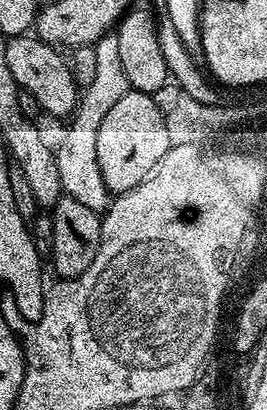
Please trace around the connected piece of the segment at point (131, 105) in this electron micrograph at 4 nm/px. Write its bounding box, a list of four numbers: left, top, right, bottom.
[98,91,172,195]

